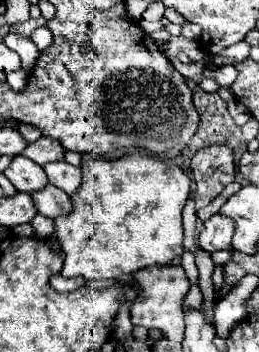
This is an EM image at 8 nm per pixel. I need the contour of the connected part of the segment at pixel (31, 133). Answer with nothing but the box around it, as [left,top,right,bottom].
[18,124,42,143]

